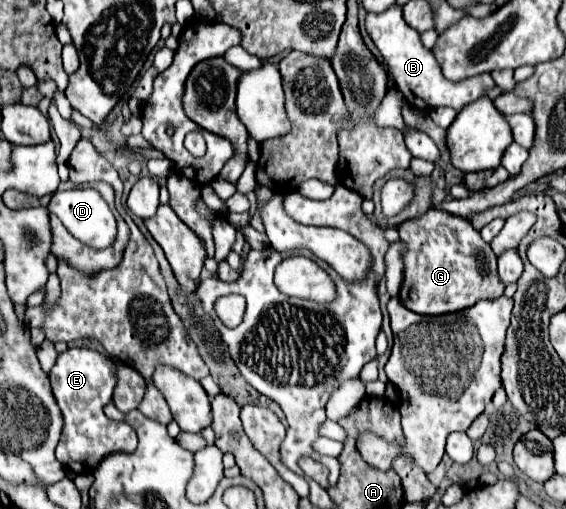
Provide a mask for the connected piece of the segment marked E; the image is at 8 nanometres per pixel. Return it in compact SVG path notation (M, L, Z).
M69 348L59 354L55 366L49 372L53 396L63 412L63 434L57 446L57 460L63 468L83 474L85 470L95 470L99 462L115 452L133 452L137 448L137 436L125 422L109 420L103 414L105 404L111 402L117 384L117 368L113 360L101 356L97 350L89 348Z

